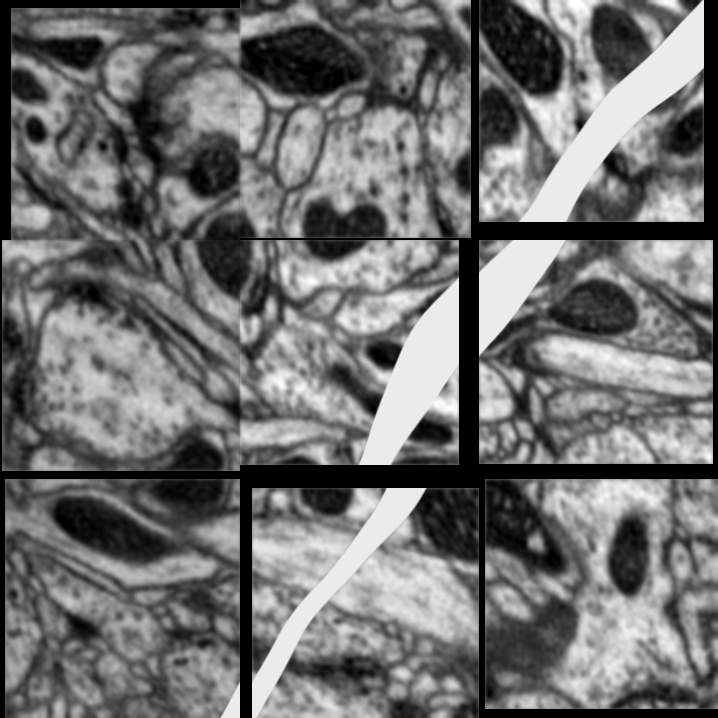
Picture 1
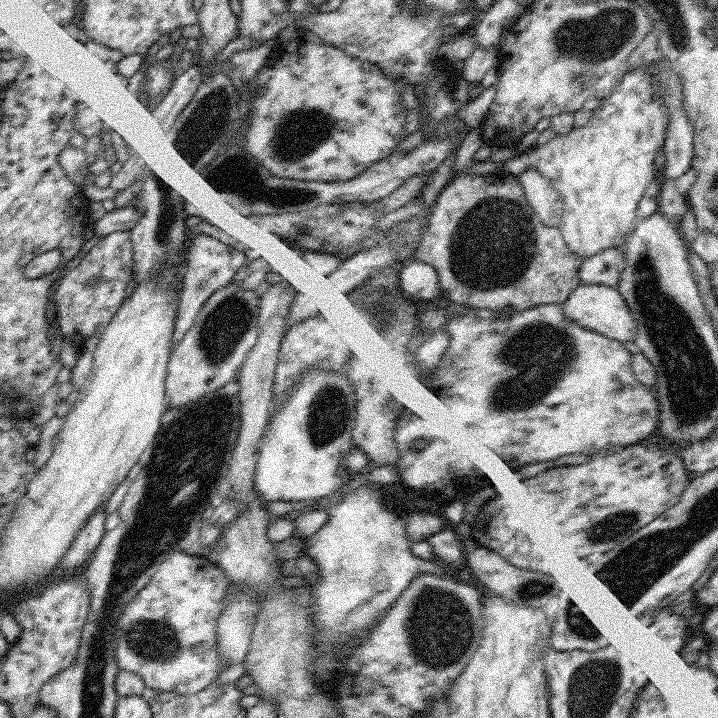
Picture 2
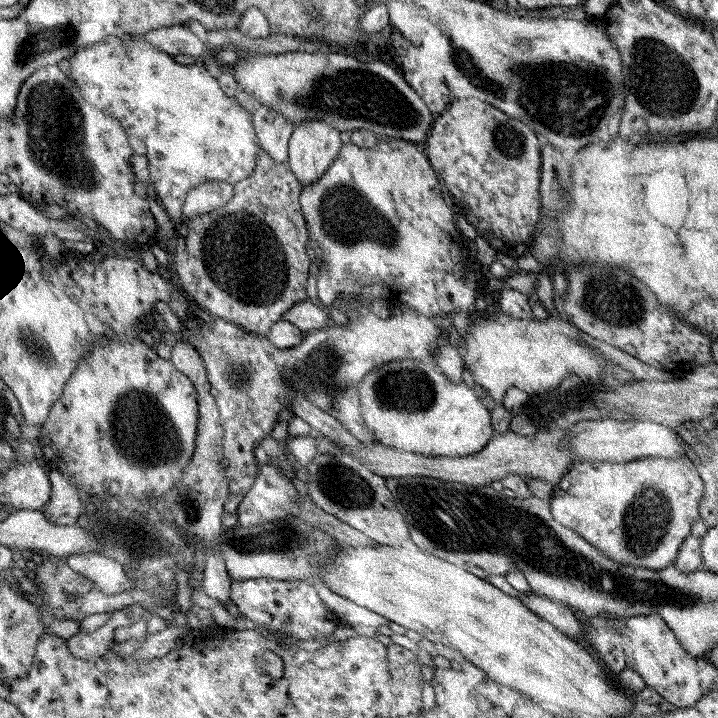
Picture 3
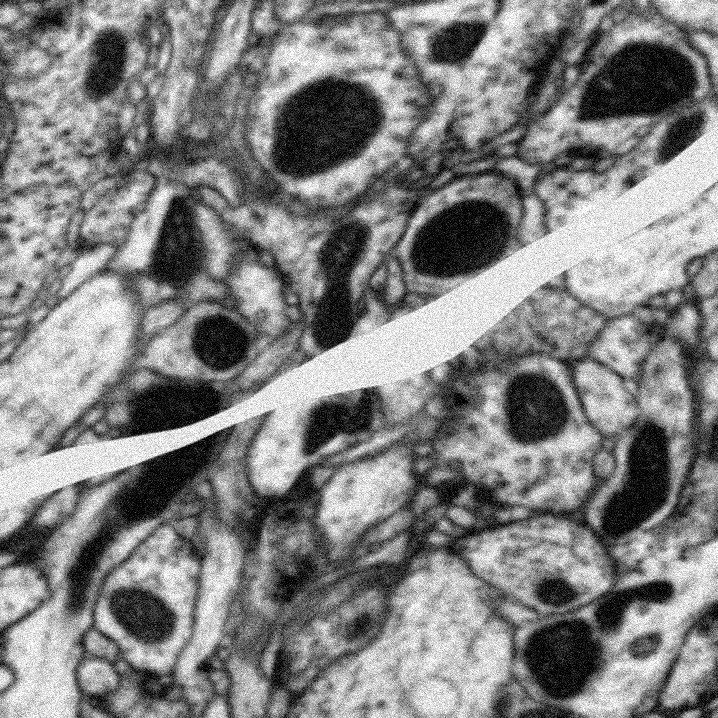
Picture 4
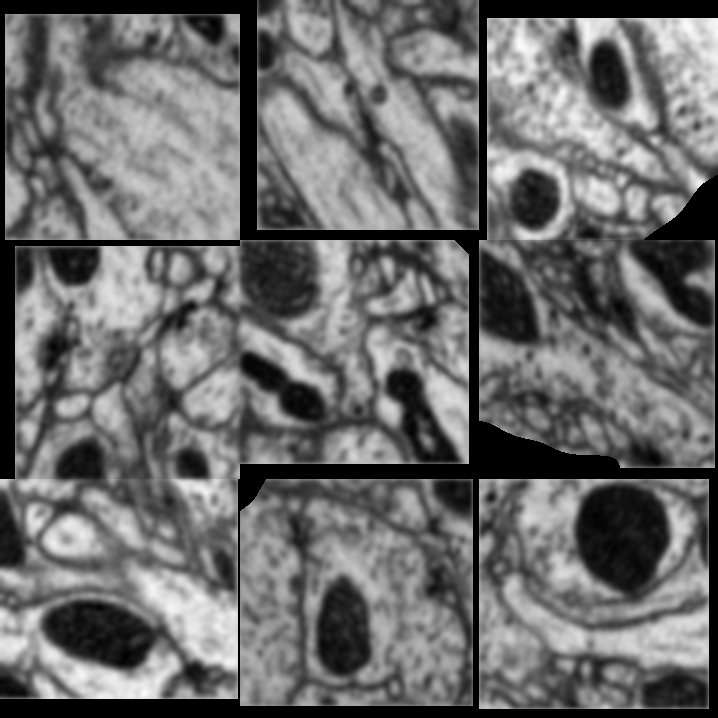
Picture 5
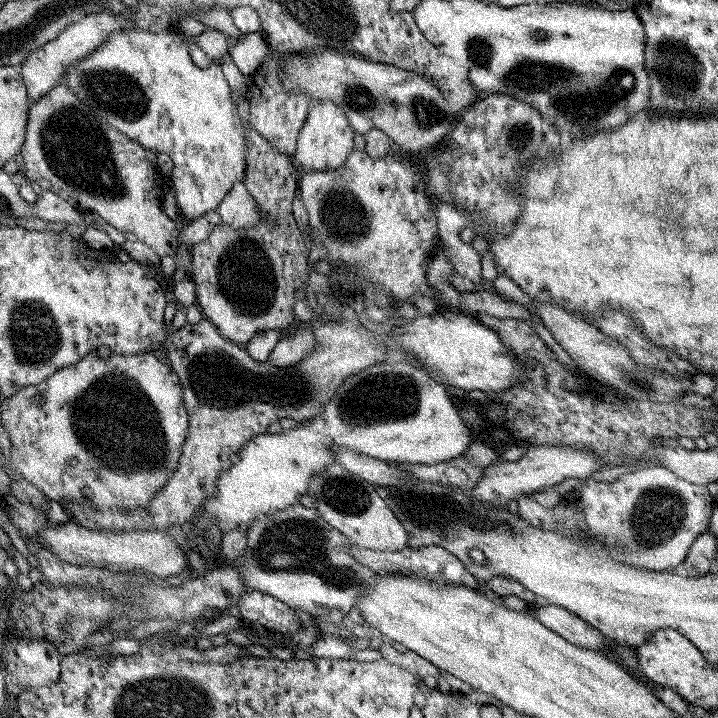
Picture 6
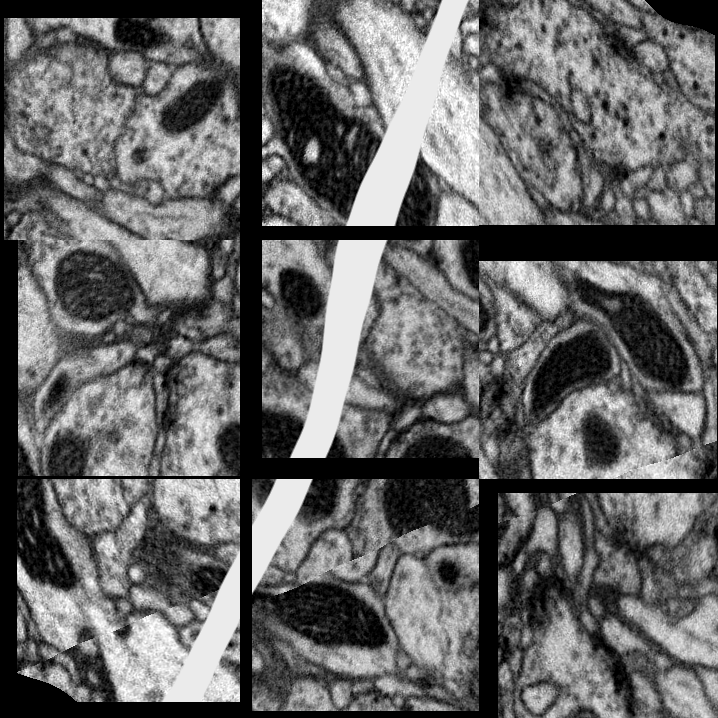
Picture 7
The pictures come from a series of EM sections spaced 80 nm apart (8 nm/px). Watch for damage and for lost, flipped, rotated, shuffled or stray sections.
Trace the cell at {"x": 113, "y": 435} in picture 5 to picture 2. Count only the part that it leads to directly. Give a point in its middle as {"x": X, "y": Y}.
{"x": 541, "y": 197}

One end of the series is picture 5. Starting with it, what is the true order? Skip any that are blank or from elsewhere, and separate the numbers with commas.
5, 6, 4, 3, 2, 7, 1

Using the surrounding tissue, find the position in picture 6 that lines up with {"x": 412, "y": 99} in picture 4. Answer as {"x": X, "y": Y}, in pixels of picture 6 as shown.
{"x": 90, "y": 358}

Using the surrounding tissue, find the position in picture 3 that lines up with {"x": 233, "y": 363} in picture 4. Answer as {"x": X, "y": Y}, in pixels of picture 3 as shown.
{"x": 366, "y": 478}

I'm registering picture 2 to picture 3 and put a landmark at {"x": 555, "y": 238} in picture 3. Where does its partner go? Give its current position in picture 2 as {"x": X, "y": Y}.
{"x": 495, "y": 579}

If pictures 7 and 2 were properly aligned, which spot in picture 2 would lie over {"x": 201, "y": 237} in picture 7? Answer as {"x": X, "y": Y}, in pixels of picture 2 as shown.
{"x": 272, "y": 548}

